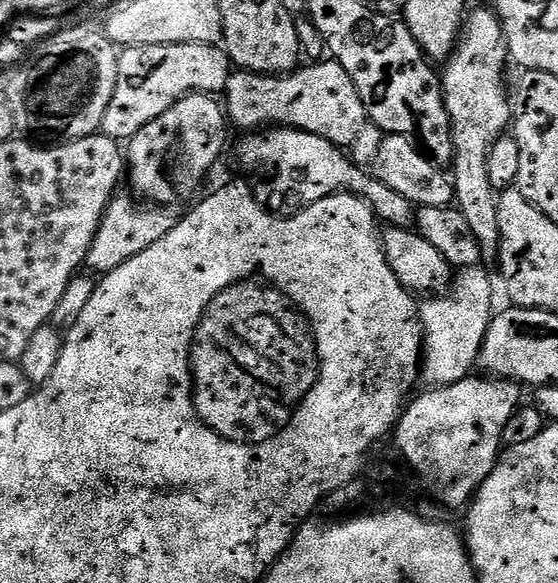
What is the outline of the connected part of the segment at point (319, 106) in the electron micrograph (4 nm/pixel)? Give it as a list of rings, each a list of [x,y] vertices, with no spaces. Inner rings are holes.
[[[334,61],[300,65],[290,73],[260,75],[236,70],[225,88],[225,114],[232,124],[243,129],[263,129],[268,125],[295,127],[313,133],[334,147],[350,148],[361,125],[369,122],[367,110],[345,69]]]

